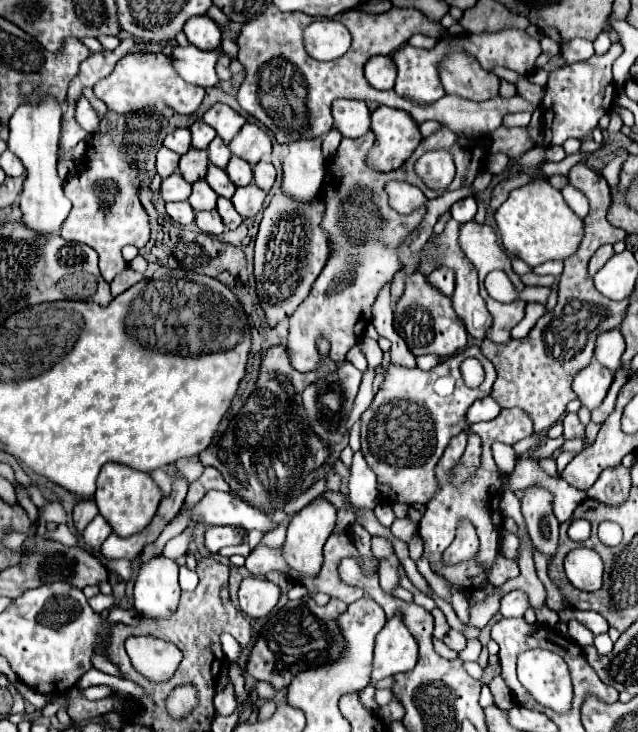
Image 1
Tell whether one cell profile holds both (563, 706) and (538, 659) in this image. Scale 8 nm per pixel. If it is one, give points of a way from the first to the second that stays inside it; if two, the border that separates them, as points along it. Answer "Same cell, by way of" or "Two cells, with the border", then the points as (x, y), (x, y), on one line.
Same cell, by way of (553, 700), (543, 691)

